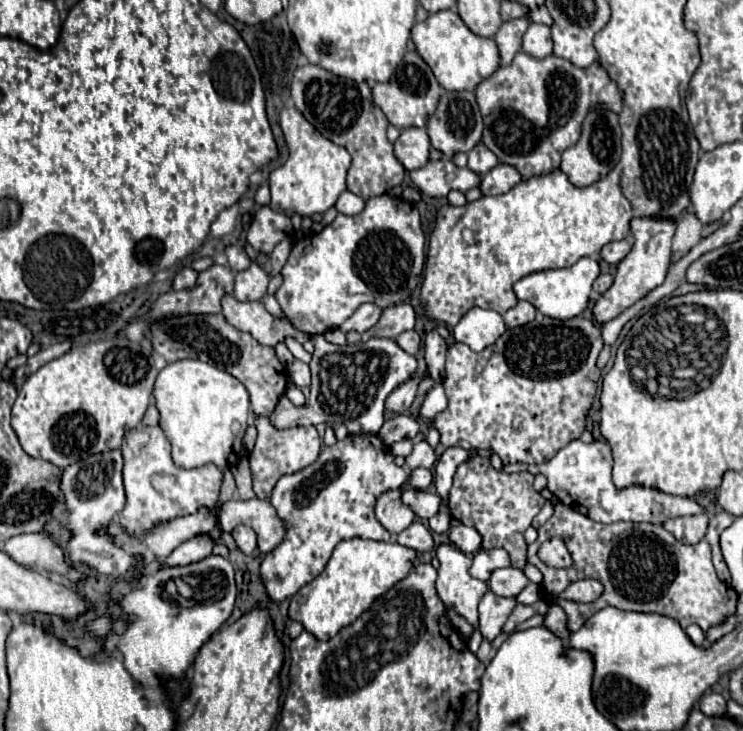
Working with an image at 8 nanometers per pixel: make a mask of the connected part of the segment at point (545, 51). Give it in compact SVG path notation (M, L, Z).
M531 23L523 35L523 51L535 59L543 59L543 57L551 55L553 53L551 29L547 25Z

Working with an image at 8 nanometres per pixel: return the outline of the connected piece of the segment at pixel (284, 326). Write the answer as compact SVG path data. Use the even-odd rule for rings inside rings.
M233 295L223 297L223 311L225 319L237 327L239 331L247 331L257 339L261 345L275 347L277 343L285 339L297 339L299 343L305 343L309 337L295 329L287 319L273 317L261 301L237 301Z

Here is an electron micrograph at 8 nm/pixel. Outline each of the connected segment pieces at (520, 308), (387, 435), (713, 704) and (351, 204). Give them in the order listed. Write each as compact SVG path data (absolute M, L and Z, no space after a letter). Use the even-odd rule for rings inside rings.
M519 301L513 309L509 309L505 313L505 325L507 327L525 325L527 321L533 321L535 319L535 313L537 313L537 309L529 301Z
M405 413L405 415L395 415L393 419L387 419L377 435L383 439L385 445L391 445L401 439L415 439L417 433L419 433L417 419Z
M707 693L707 695L703 695L701 701L699 701L699 705L701 705L701 711L705 715L725 715L727 713L725 699L719 693Z
M343 191L335 207L337 207L341 213L345 213L345 215L357 215L357 213L363 211L365 199L359 197L359 195L355 195L355 193L351 193L351 191Z

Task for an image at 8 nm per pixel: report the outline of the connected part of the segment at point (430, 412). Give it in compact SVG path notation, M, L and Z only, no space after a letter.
M433 385L433 389L425 395L425 401L421 405L421 417L433 419L439 415L443 409L447 409L447 395L443 385Z

